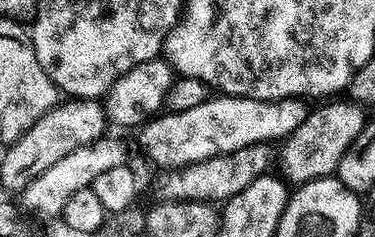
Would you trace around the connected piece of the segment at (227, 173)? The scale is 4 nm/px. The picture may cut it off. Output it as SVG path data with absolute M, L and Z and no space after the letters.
M259 142L258 144L246 144L246 148L238 148L238 152L230 152L229 154L219 154L210 160L202 160L201 162L192 162L189 166L183 167L179 172L169 173L168 179L164 182L163 197L168 200L181 200L185 202L211 202L213 204L223 204L228 199L233 198L238 192L242 192L242 188L246 188L250 184L254 184L254 180L258 180L264 174L269 173L273 169L272 165L277 165L278 150L271 142Z

